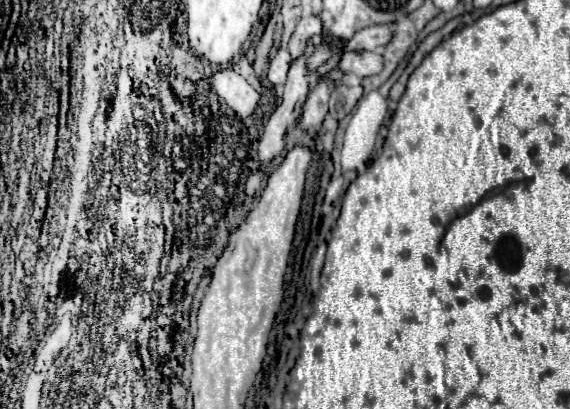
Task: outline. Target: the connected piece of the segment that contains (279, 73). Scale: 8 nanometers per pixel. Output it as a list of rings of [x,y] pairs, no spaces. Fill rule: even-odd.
[[[280,48],[276,52],[276,56],[270,60],[270,68],[268,68],[268,80],[272,84],[284,84],[286,82],[286,74],[288,74],[288,68],[290,68],[290,62],[292,62],[292,56],[288,50]]]

